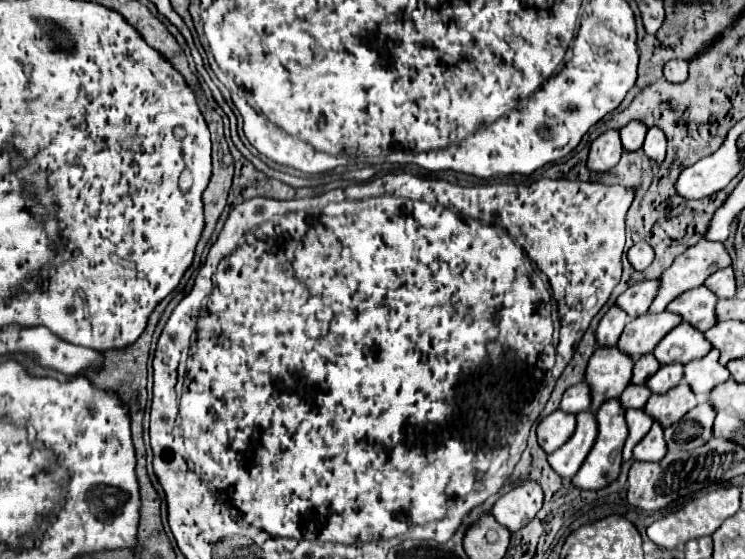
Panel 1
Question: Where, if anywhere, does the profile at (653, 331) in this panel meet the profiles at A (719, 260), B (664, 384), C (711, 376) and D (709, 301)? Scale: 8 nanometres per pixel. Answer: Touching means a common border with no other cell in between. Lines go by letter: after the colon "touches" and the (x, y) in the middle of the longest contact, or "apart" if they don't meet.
A: touches (656, 313)
B: apart
C: apart
D: touches (676, 313)

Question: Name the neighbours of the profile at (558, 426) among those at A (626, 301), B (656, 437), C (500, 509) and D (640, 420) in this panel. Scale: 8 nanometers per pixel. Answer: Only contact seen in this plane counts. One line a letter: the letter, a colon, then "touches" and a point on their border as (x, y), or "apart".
A: apart
B: apart
C: apart
D: apart

